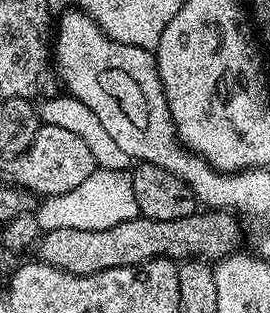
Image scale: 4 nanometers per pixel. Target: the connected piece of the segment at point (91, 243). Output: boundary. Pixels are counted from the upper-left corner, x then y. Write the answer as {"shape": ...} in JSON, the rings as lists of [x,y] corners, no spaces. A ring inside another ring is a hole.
{"shape":[[[206,209],[201,213],[180,217],[176,221],[139,217],[120,221],[120,225],[112,225],[112,229],[52,229],[39,238],[36,252],[38,251],[37,258],[41,262],[56,269],[73,275],[91,275],[104,269],[135,267],[150,259],[217,261],[235,254],[239,250],[238,242],[241,239],[243,242],[243,224],[231,212]]]}

